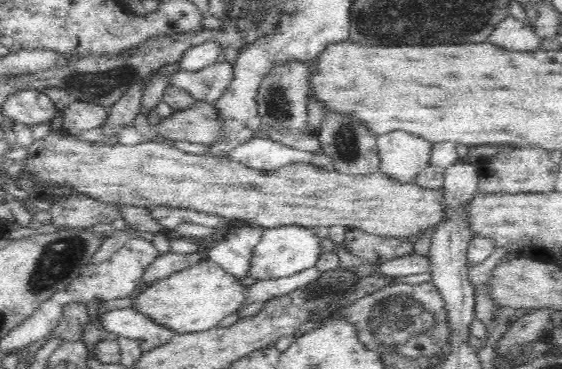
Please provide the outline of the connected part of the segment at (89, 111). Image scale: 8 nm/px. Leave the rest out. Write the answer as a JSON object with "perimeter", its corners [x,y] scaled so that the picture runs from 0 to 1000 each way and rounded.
{"perimeter":[[[132,274],[119,287],[112,309],[112,355],[137,366],[185,341],[198,304],[176,282]]]}

